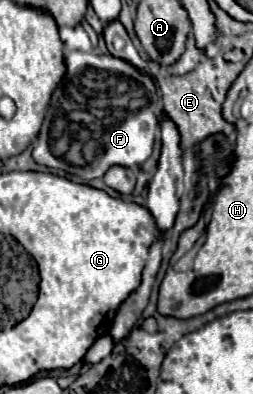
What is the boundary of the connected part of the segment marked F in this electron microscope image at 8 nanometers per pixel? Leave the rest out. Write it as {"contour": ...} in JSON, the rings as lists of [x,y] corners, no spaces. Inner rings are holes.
{"contour":[[[84,51],[66,53],[66,67],[68,71],[58,89],[52,93],[50,109],[34,143],[34,161],[52,169],[62,169],[70,175],[78,175],[86,181],[102,177],[112,165],[142,165],[153,151],[156,129],[160,126],[158,111],[162,109],[162,95],[152,77],[138,71],[124,59],[112,55],[92,55]]]}

